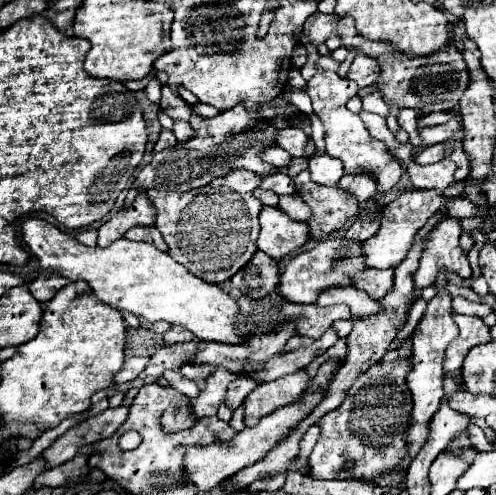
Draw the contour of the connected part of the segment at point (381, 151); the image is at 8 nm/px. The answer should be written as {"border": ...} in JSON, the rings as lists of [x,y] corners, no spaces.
{"border":[[[316,70],[316,76],[308,82],[306,94],[312,98],[314,114],[322,120],[324,124],[324,138],[326,138],[326,152],[338,160],[344,162],[344,172],[346,174],[372,174],[378,184],[378,194],[388,192],[402,176],[402,166],[400,162],[386,152],[386,144],[372,138],[366,124],[360,120],[360,116],[352,114],[346,108],[346,102],[358,94],[358,86],[352,80],[342,80],[338,74],[326,74],[322,76],[324,70]]]}

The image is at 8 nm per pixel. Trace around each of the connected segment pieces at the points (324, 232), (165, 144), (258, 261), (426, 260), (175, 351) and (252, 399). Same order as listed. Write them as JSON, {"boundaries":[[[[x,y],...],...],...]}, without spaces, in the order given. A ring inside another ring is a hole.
{"boundaries":[[[[302,170],[294,178],[300,198],[310,206],[312,216],[306,220],[310,226],[310,236],[320,240],[332,232],[338,232],[346,222],[360,214],[360,206],[354,198],[346,196],[340,188],[320,186],[310,180],[308,170]]],[[[162,128],[162,132],[160,132],[160,138],[158,138],[156,146],[154,146],[154,152],[160,152],[160,150],[164,150],[164,148],[172,148],[174,144],[178,144],[178,140],[176,140],[174,132],[172,132],[172,130],[166,130],[166,128]]],[[[256,252],[254,258],[230,282],[244,296],[250,296],[254,300],[264,298],[272,294],[280,282],[278,262],[264,252]]],[[[444,218],[428,236],[428,242],[424,246],[424,254],[420,258],[420,266],[414,274],[414,282],[416,282],[416,298],[420,298],[422,290],[432,286],[440,274],[440,270],[452,270],[456,272],[458,276],[462,278],[470,278],[472,270],[470,270],[470,264],[468,264],[468,258],[466,258],[466,252],[460,248],[458,240],[460,240],[460,234],[462,234],[462,228],[460,228],[460,222],[456,218]]],[[[186,342],[186,344],[174,344],[174,346],[162,346],[158,348],[152,356],[148,366],[138,374],[138,378],[148,378],[148,376],[162,376],[164,370],[168,368],[180,368],[188,358],[196,354],[198,342]]],[[[304,370],[282,376],[280,380],[256,386],[242,402],[244,406],[244,424],[256,426],[260,418],[272,414],[280,406],[288,406],[296,402],[302,392],[308,388],[310,378]]]]}

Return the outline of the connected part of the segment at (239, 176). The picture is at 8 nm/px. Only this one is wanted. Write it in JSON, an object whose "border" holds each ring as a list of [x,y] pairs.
{"border":[[[248,170],[230,172],[230,174],[226,174],[222,178],[216,178],[216,180],[220,180],[220,192],[252,192],[254,194],[254,190],[260,186],[260,176],[258,174],[252,174]]]}

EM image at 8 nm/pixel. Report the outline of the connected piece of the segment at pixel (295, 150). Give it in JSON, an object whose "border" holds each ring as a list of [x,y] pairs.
{"border":[[[296,126],[284,128],[276,134],[276,144],[282,146],[290,156],[304,156],[306,134],[304,134],[304,130],[300,130]]]}

